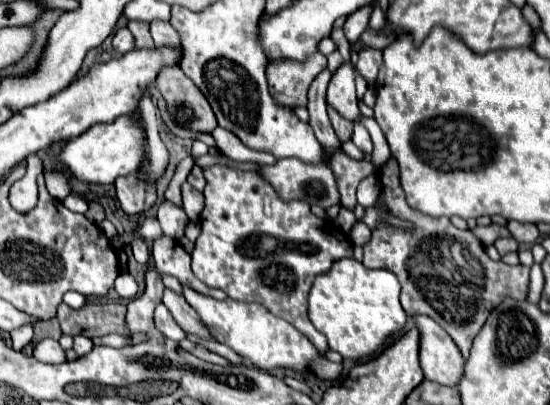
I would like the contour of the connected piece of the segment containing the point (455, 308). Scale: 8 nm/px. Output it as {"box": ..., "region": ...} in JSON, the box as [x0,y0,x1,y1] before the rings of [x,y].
{"box":[364,158,530,358],"region":[[[394,158],[380,168],[378,178],[382,184],[380,200],[394,216],[410,220],[414,224],[414,232],[380,224],[372,230],[370,242],[364,244],[364,266],[394,272],[402,284],[400,300],[404,312],[408,316],[426,314],[436,320],[456,342],[464,358],[468,358],[472,340],[478,336],[486,318],[504,300],[504,296],[526,300],[530,268],[522,264],[508,266],[504,262],[492,262],[486,256],[482,242],[470,230],[458,230],[448,218],[432,218],[412,210],[404,198],[400,170]]]}

